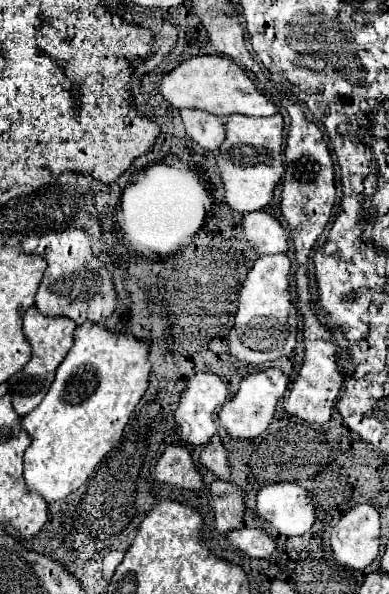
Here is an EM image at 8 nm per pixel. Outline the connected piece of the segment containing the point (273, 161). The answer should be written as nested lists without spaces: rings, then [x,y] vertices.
[[[231,115],[227,119],[227,139],[219,149],[217,163],[225,185],[225,201],[237,213],[265,209],[277,183],[283,177],[283,115],[247,117]]]

